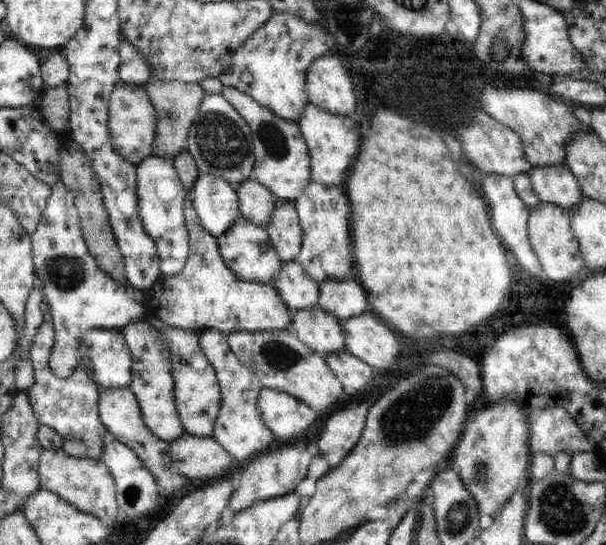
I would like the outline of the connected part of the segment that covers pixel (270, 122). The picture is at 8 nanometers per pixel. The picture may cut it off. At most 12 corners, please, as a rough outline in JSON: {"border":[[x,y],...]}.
{"border":[[220,94],[251,128],[252,176],[276,197],[297,199],[310,155],[297,122],[250,95]]}

